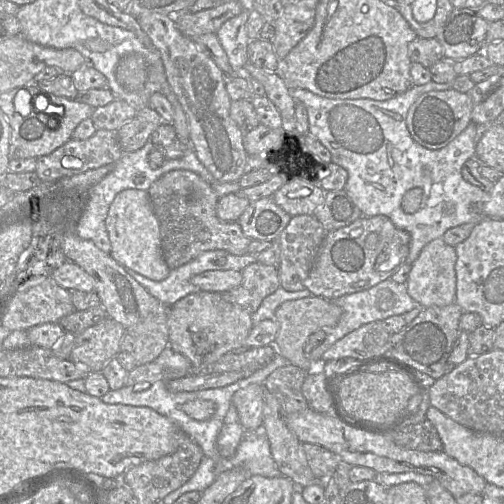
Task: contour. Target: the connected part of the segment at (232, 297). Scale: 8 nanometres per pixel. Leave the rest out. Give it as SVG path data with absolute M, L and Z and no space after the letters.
M255 262L247 266L243 271L243 280L240 286L230 290L226 295L226 298L246 310L249 314L255 313L263 300L273 294L278 288L281 287L279 279L278 268L274 266L264 265L260 262Z

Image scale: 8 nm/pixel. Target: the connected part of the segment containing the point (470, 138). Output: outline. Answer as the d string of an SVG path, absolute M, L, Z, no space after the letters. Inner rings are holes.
M433 80L430 82L423 84L423 85L412 85L407 91L404 93L390 98L388 100L373 100L373 99L331 99L325 98L319 95L316 95L306 89L293 89L291 90L291 96L296 101L300 101L306 108L308 122L309 122L309 132L314 135L330 152L332 157L332 162L335 164L343 167L348 173L348 179L345 185L345 192L347 195L352 199L355 205L361 210L363 216L366 217L373 217L378 215L383 215L391 220L391 222L399 229L405 230L410 235L410 243L409 243L409 253L407 255L406 260L403 261L409 263L410 265L418 258L421 250L427 245L429 242L442 238L444 233L453 227L462 225L462 224L477 224L486 217L483 216L477 210L477 205L481 205L484 202L489 200L489 193L481 190L480 188L470 184L469 182L465 181L462 177L461 170L465 162L469 159L472 159L476 155L476 142L483 131L486 129L488 125L478 125L473 123L472 121L468 124L468 126L459 134L457 135L450 143L448 143L445 147L441 149L429 149L426 148L419 143L417 143L411 136L407 124L406 124L406 117L411 105L415 102L415 100L422 94L434 91L434 90L448 90L452 88L451 84L449 83L437 83ZM412 188L421 188L424 191L423 196L423 207L413 214L405 213L401 208L401 201L404 194L412 189Z

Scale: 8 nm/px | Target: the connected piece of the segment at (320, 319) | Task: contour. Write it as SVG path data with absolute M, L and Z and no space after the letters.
M305 297L284 302L276 310L274 317L279 326L274 343L276 354L282 355L290 364L299 367L307 374L311 368L311 361L305 353L305 344L309 336L323 328L336 326L341 315L342 309L339 306L320 297Z

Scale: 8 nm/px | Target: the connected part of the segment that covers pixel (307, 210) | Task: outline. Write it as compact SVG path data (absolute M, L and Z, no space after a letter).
M290 175L272 199L289 215L313 216L325 202L326 191L308 182L302 176Z

